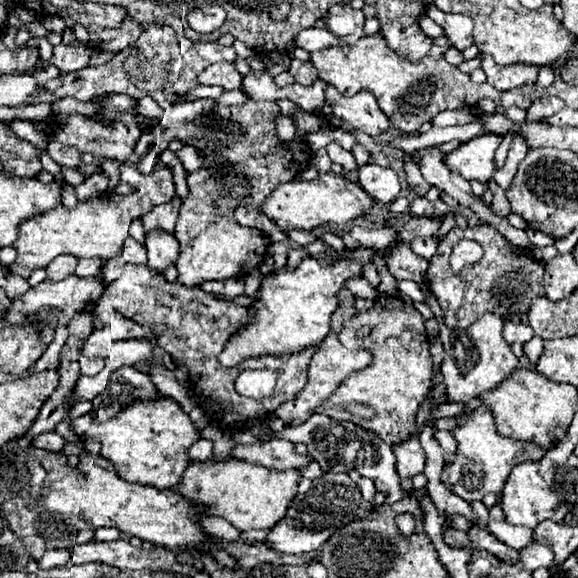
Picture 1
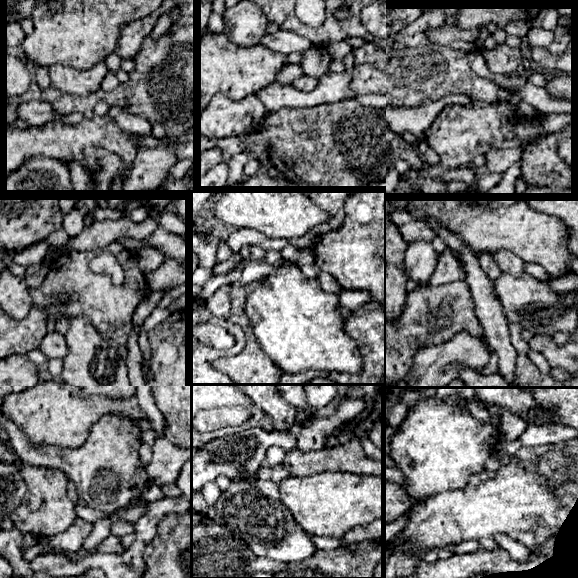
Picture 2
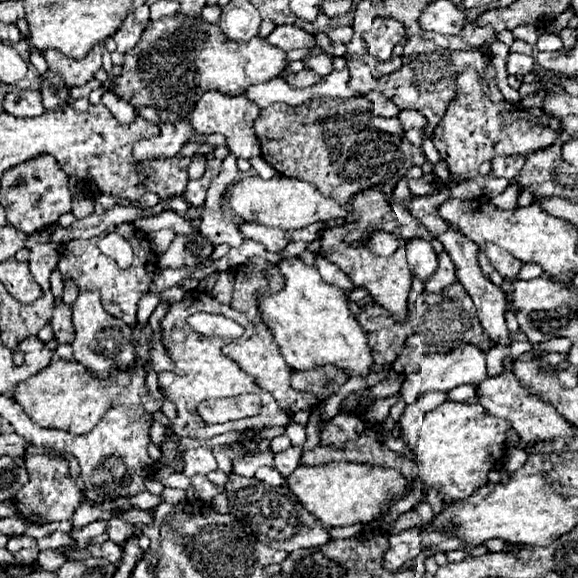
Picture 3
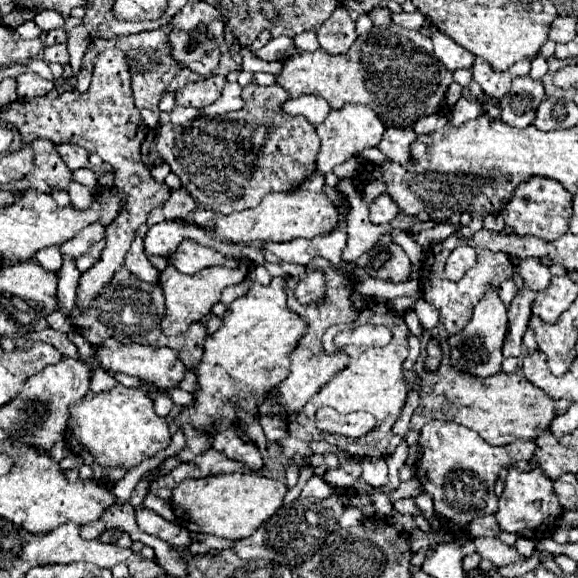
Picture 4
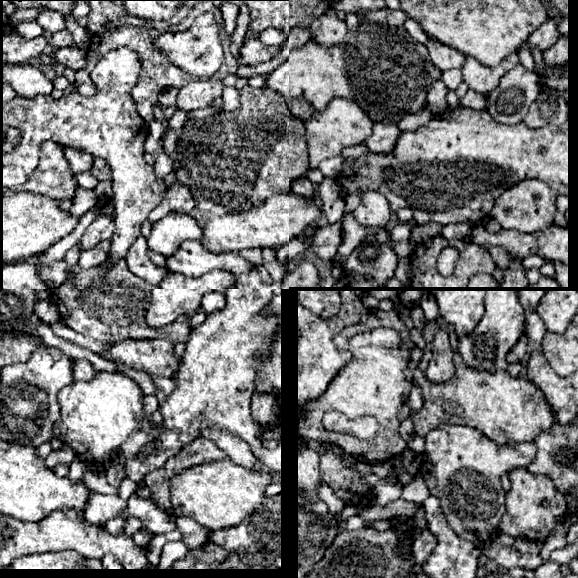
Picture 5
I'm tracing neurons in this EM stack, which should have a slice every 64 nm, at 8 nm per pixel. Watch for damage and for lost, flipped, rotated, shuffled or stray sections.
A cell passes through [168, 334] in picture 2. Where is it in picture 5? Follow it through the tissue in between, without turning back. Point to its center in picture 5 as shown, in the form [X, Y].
[375, 384]

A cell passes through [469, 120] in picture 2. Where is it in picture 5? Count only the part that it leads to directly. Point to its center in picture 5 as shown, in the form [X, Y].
[108, 127]

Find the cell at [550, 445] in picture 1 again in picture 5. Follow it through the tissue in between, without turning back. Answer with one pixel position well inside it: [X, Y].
[510, 410]

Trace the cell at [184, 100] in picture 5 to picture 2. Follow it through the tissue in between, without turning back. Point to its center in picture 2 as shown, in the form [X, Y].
[367, 79]

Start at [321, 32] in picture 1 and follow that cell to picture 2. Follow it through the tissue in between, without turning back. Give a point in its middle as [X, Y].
[283, 42]

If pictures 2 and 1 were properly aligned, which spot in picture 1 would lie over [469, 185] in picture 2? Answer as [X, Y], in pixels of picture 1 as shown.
[100, 184]

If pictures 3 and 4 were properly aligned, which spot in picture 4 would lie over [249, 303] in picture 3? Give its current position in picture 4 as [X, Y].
[328, 315]

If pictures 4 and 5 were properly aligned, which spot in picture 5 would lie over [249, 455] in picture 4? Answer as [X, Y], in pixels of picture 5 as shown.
[241, 445]

